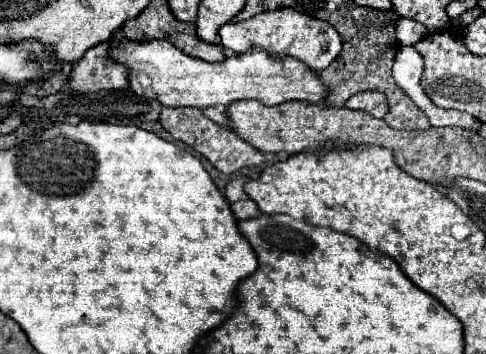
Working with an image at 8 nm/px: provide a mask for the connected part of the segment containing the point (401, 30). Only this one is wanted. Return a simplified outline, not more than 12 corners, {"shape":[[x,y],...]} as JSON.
{"shape":[[400,20],[396,36],[402,46],[412,46],[428,34],[416,20]]}

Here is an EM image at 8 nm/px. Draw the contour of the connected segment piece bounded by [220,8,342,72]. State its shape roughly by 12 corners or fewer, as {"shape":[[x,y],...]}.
{"shape":[[294,8],[228,22],[232,52],[260,46],[316,72],[342,50],[332,24]]}

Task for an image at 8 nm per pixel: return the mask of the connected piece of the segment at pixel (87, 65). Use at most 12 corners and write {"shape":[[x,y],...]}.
{"shape":[[110,42],[72,66],[78,94],[128,88],[128,68],[108,62]]}

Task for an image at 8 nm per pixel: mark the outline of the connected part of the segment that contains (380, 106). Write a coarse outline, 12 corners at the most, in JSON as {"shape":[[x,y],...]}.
{"shape":[[378,90],[354,94],[346,106],[384,118],[386,94]]}

